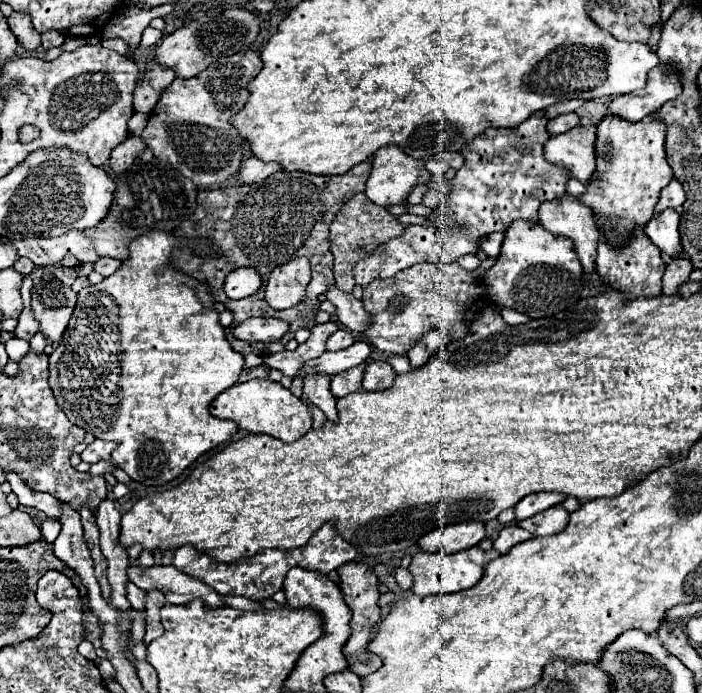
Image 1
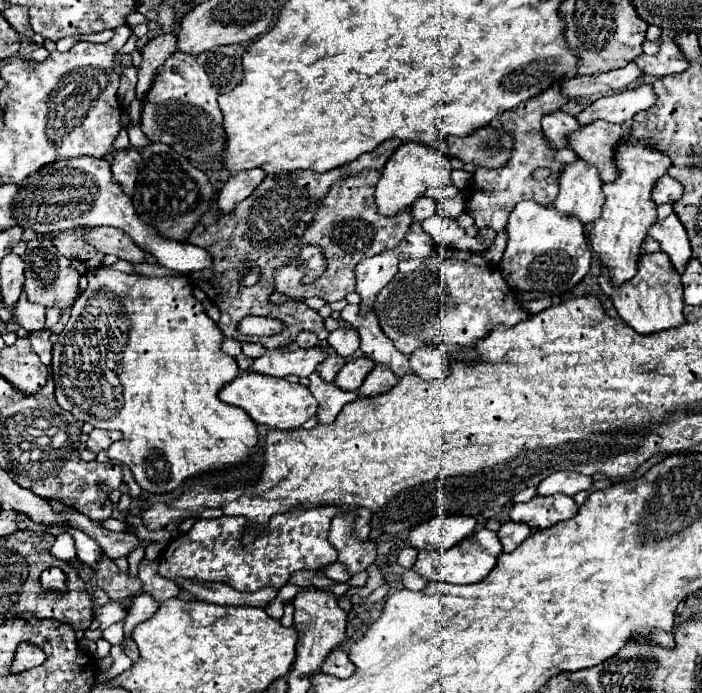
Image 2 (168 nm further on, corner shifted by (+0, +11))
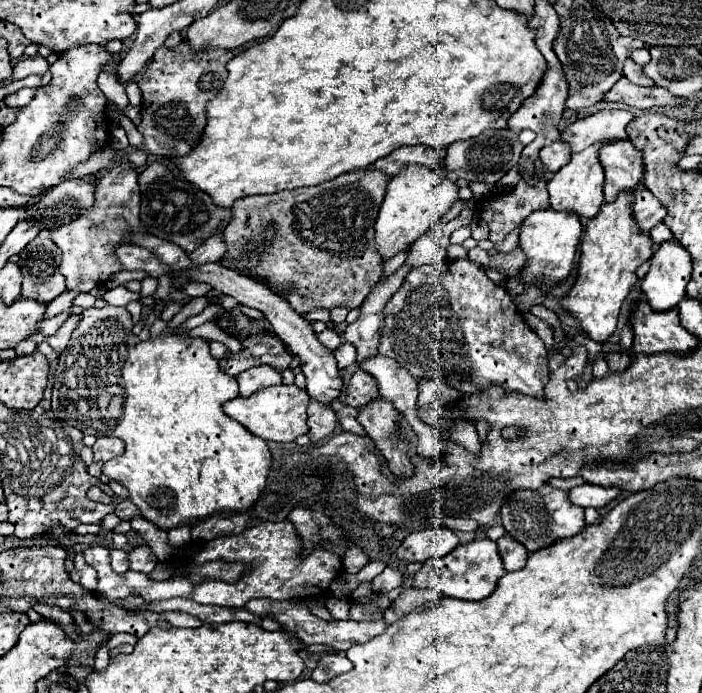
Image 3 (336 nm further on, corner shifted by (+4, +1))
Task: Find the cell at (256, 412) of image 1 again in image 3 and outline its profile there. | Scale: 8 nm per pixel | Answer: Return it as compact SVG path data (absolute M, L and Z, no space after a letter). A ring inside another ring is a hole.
M276 384L276 386L268 386L264 390L254 392L250 398L242 398L242 396L232 398L230 402L224 404L224 412L262 440L294 442L298 436L308 432L308 424L306 424L308 402L310 402L310 396L306 394L306 390L298 388L296 384L294 386Z

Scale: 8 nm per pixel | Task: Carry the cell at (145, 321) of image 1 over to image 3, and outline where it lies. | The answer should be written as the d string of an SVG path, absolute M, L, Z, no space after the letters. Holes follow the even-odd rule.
M102 306L102 308L88 308L80 314L80 322L74 328L70 342L66 346L66 350L60 352L58 358L58 368L54 372L54 386L52 386L52 410L56 414L58 420L82 430L84 434L92 434L92 436L110 436L110 438L120 438L126 444L126 452L114 460L108 460L102 466L102 472L108 478L114 478L118 482L122 482L128 492L130 492L130 500L138 506L140 514L154 522L158 528L176 528L178 524L186 522L186 518L204 518L212 512L218 510L246 510L250 508L256 498L260 496L260 492L266 486L266 476L272 464L272 456L270 450L266 446L266 442L254 434L250 434L242 424L234 422L230 416L226 416L222 412L222 404L230 398L236 398L238 394L238 382L236 378L230 378L230 374L222 374L222 370L218 370L218 360L212 358L210 348L208 348L208 340L204 338L190 338L188 330L172 330L170 334L162 334L156 338L148 338L148 340L140 340L134 332L132 332L132 316L126 308L118 308L118 306Z

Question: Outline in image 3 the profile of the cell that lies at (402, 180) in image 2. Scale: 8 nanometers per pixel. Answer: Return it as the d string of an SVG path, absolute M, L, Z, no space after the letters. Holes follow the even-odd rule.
M406 166L406 170L400 170L388 182L386 196L374 224L376 250L382 254L384 260L388 260L394 254L410 248L418 236L422 236L430 228L440 226L440 218L456 200L458 186L452 180L426 166Z

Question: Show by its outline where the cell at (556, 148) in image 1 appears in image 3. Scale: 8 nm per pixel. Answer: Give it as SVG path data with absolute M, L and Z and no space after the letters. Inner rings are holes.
M612 140L600 148L598 160L604 168L604 198L614 202L620 190L634 190L644 176L642 152L630 140Z

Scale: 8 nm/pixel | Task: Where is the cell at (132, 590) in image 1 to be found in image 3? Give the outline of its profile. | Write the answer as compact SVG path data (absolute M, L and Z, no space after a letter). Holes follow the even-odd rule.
M110 550L112 558L112 570L114 572L126 572L128 570L128 556L124 550Z

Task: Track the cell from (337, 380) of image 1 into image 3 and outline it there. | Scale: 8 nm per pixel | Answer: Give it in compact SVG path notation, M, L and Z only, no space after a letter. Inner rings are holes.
M364 370L354 372L354 376L348 382L348 388L344 390L344 402L348 406L358 408L358 406L364 406L366 402L370 402L374 398L378 398L376 380L370 374L366 374Z

